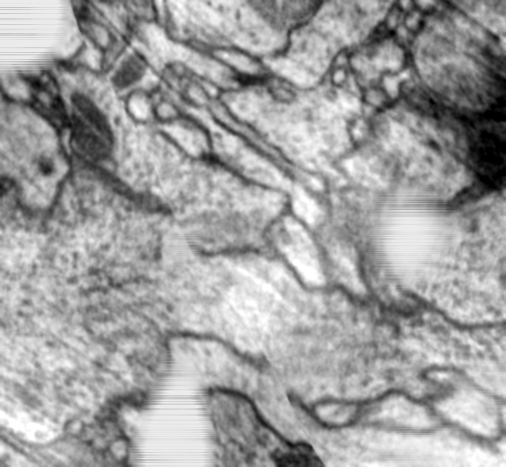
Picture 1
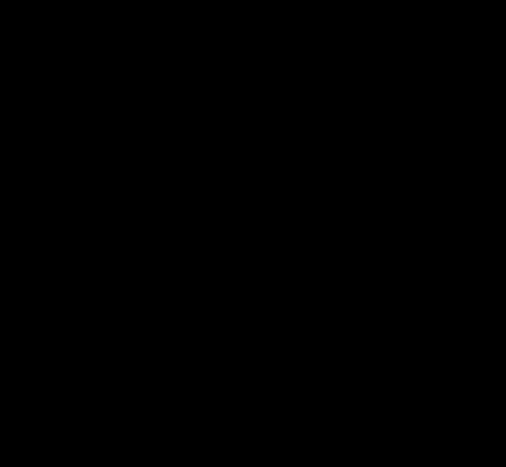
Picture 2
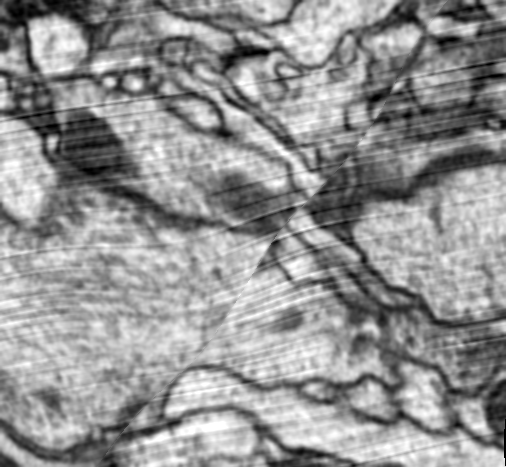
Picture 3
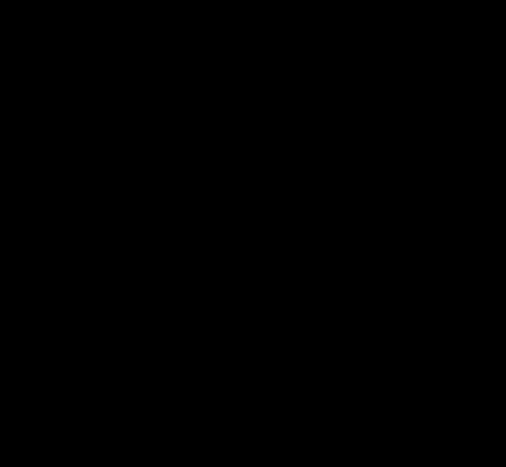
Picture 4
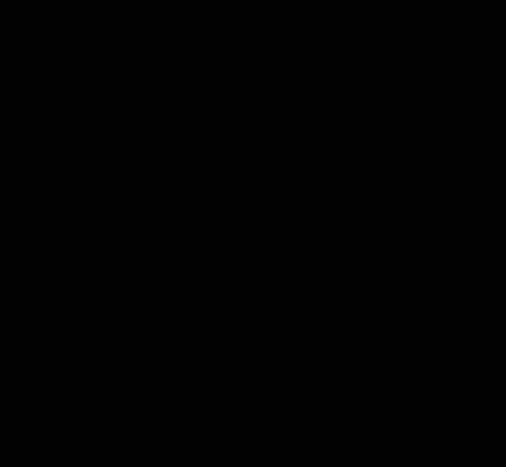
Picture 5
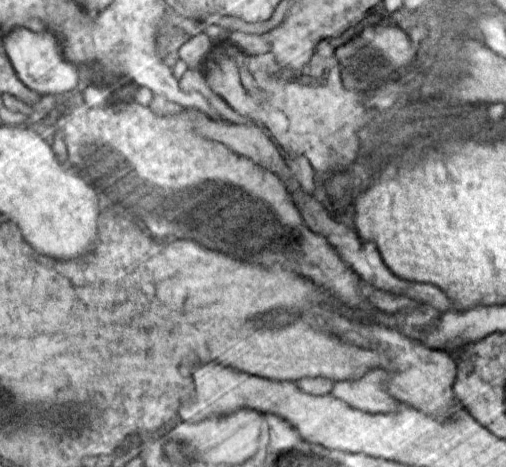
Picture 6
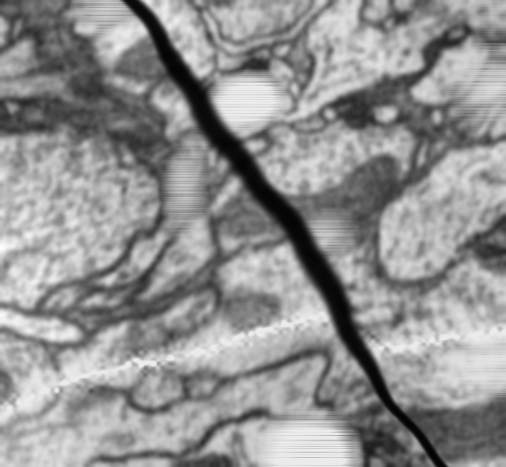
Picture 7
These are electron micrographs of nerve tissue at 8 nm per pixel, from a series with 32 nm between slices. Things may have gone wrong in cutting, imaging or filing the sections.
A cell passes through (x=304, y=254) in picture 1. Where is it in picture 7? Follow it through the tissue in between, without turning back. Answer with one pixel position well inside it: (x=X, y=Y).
(x=195, y=248)

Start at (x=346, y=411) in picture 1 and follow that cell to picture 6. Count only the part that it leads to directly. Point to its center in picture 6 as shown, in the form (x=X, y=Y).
(x=318, y=386)

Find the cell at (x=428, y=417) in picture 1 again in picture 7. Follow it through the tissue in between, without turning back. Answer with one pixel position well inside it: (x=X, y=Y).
(x=158, y=387)

